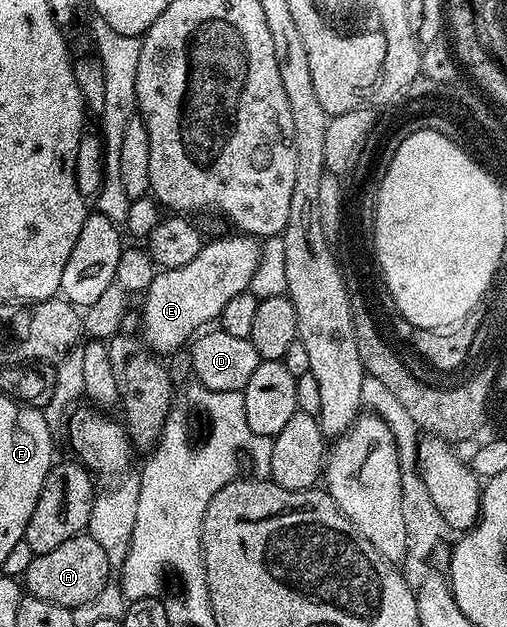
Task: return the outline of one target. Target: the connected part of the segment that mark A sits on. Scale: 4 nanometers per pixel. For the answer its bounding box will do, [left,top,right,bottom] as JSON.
[21,531,113,610]

